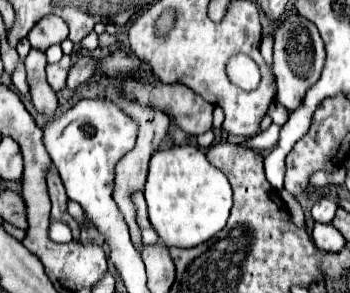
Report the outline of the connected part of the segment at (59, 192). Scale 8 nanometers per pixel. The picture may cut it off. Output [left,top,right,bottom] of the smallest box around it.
[46,166,80,240]

